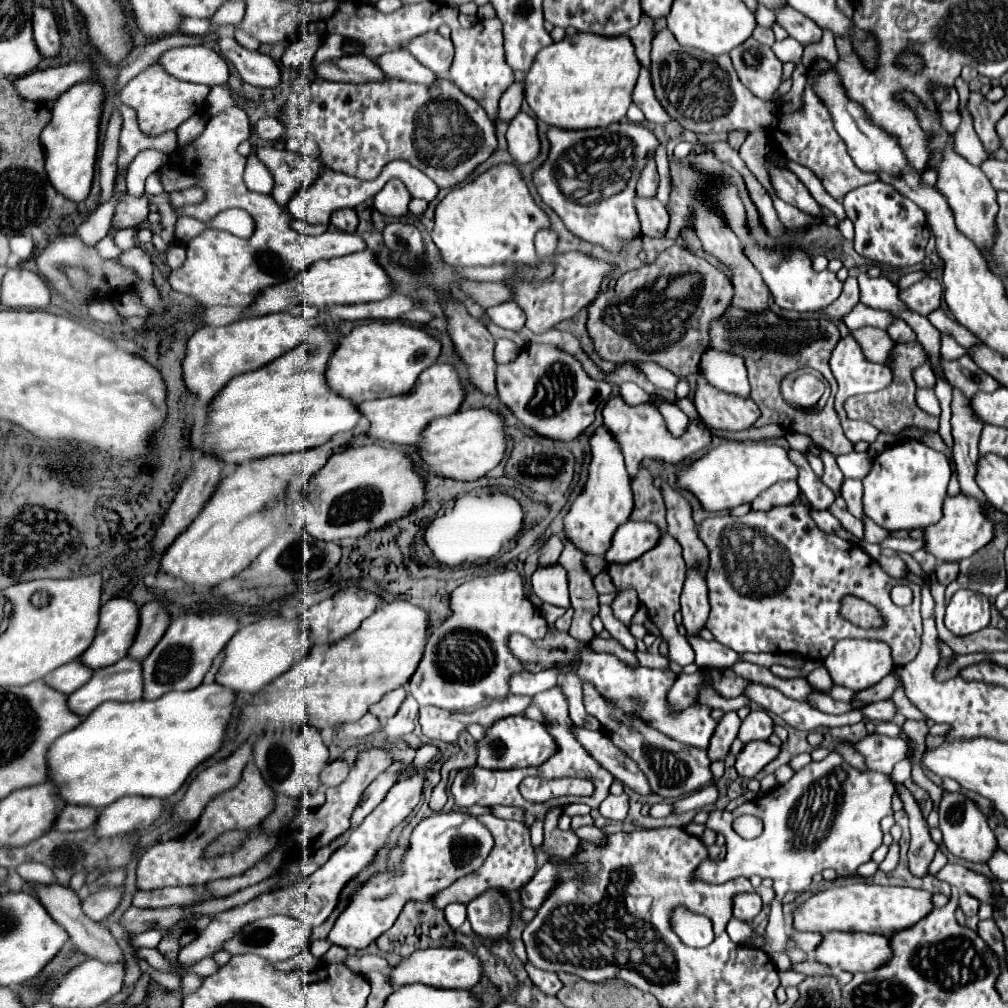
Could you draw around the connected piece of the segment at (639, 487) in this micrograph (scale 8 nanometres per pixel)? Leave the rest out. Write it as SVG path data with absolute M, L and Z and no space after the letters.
M640 468L638 478L632 482L632 494L634 510L630 514L630 520L650 520L666 530L666 506L660 488L654 488L652 484L652 476L648 474L648 470Z

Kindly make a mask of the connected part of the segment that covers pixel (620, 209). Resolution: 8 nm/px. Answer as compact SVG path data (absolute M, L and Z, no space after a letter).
M616 122L606 128L592 128L582 132L562 132L560 128L550 128L546 136L550 142L548 158L538 170L532 172L532 182L540 198L562 218L564 226L572 234L590 244L598 244L612 254L618 254L641 232L634 202L636 180L642 174L648 156L658 148L656 136L646 126L636 126L634 122Z

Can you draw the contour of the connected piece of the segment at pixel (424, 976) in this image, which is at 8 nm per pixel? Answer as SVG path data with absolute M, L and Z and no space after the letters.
M426 948L426 950L416 950L410 958L402 960L392 972L390 972L390 982L394 988L402 984L428 984L434 988L450 988L450 990L468 990L476 986L484 976L482 960L464 948Z

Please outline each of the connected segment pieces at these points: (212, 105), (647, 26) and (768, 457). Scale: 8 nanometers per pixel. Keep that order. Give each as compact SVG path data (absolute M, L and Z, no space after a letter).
M214 86L208 94L208 114L210 116L216 116L220 112L224 112L226 108L234 106L234 98L232 98L232 92L228 86Z
M642 16L638 26L634 26L628 32L628 38L634 44L634 52L636 52L638 60L646 68L650 68L650 44L652 44L652 38L654 38L654 20L650 20L648 16Z
M724 442L708 452L678 474L684 488L696 494L702 506L710 512L732 510L740 504L750 504L758 494L780 480L796 480L798 468L788 458L788 452L776 444L768 442Z

